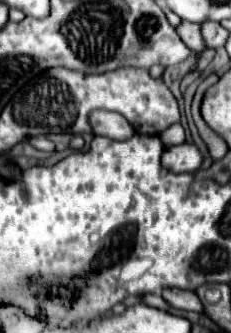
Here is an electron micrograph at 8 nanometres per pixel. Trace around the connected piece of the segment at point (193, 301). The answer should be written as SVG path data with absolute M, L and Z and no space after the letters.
M167 288L167 290L163 290L163 298L173 308L193 310L193 312L199 312L199 314L205 312L205 308L203 308L203 304L201 304L201 300L195 292L187 292L187 290L179 290L179 288Z

